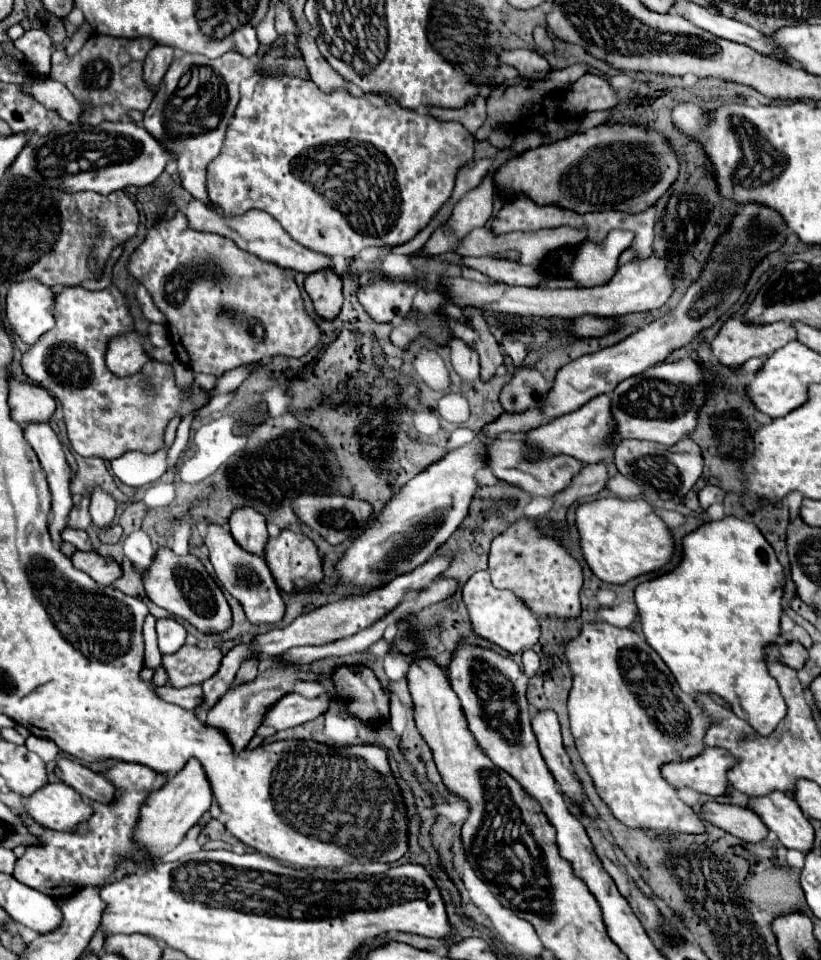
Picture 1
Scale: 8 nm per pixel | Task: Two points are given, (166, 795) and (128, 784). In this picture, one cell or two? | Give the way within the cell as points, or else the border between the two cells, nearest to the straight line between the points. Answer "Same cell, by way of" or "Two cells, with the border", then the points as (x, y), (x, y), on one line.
Two cells, with the border (135, 828), (141, 804), (143, 804), (151, 792), (155, 792), (155, 790), (159, 790), (161, 786), (164, 786), (169, 776)

